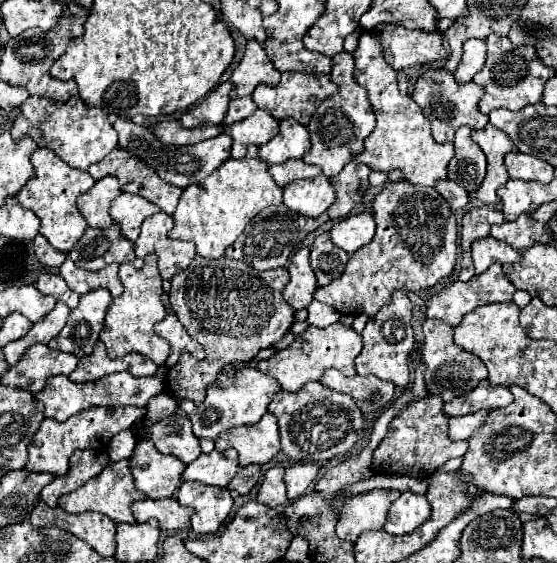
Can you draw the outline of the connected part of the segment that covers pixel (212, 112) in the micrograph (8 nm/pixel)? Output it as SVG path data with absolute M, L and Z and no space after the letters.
M232 81L220 83L216 89L212 89L198 105L194 105L190 111L186 111L180 117L180 123L184 127L196 127L200 123L214 123L220 125L222 119L226 117L228 111L228 101L230 101L230 91L232 91Z

